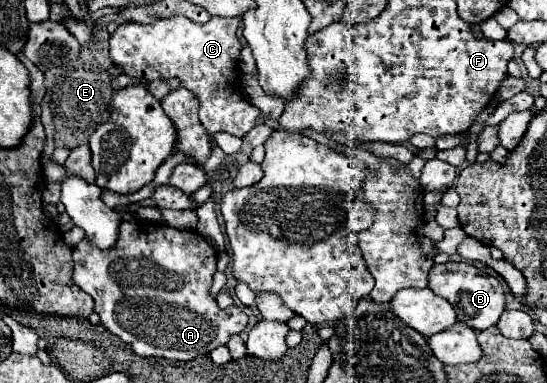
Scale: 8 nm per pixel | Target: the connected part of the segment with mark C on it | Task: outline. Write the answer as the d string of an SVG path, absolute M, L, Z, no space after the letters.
M187 17L159 19L155 23L121 23L115 33L109 35L111 61L123 69L129 77L147 81L155 79L181 79L181 85L199 97L199 121L213 137L219 131L235 137L245 137L259 121L259 111L241 95L241 77L237 73L237 61L241 43L235 35L241 17L223 19L211 17L205 25L193 23Z

